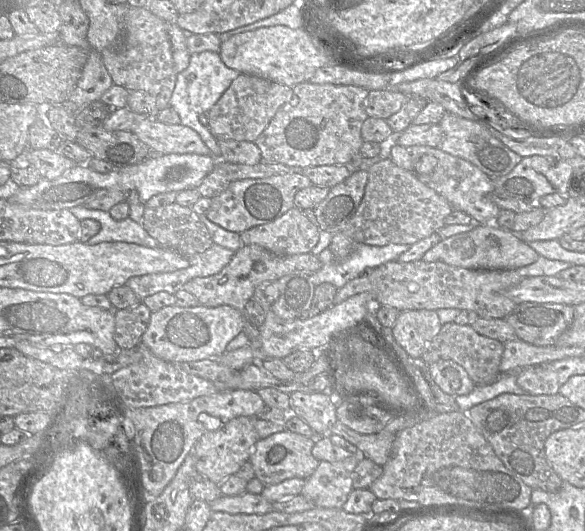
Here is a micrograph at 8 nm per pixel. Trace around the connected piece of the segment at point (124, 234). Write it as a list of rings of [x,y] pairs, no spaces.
[[[77,206],[68,209],[79,221],[92,219],[100,223],[100,231],[87,241],[88,245],[101,242],[126,242],[144,247],[156,248],[160,244],[152,238],[141,224],[131,218],[114,220],[106,211]]]

